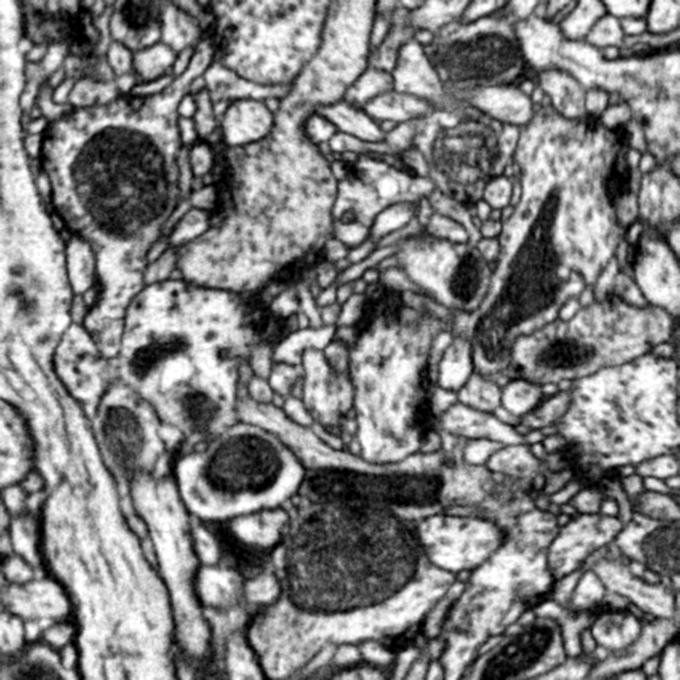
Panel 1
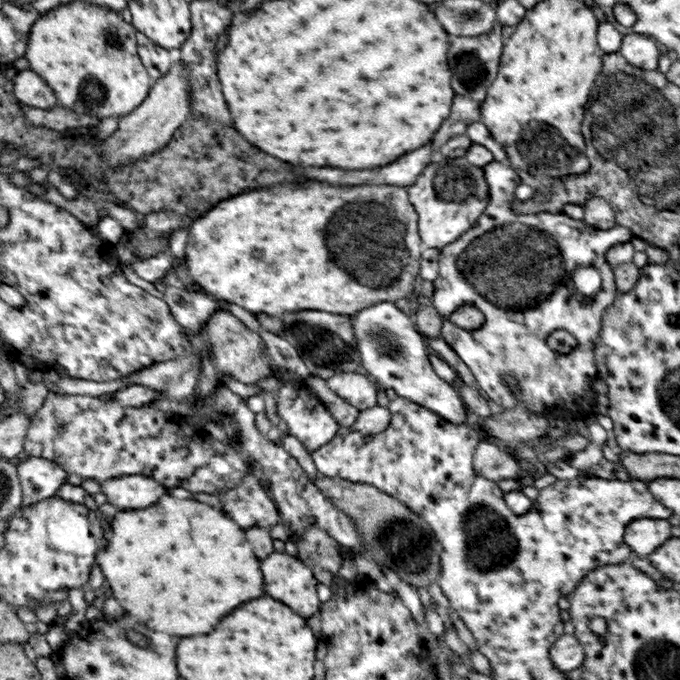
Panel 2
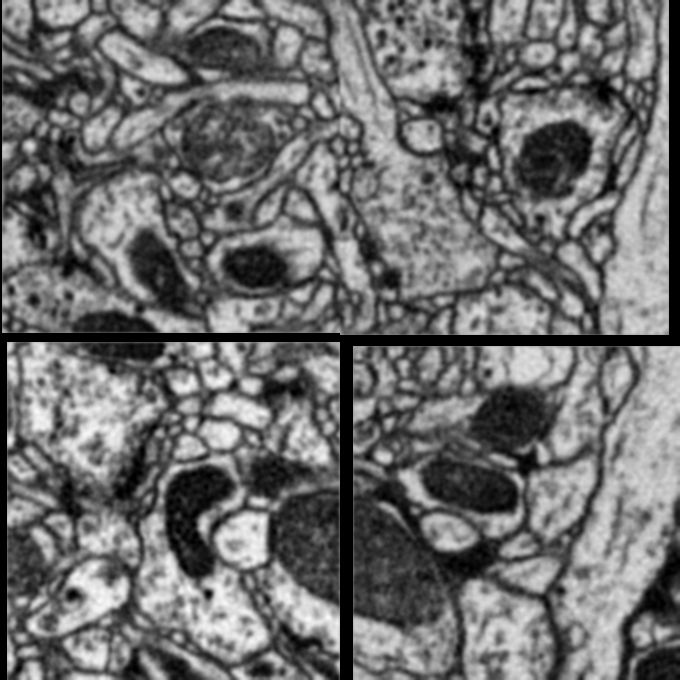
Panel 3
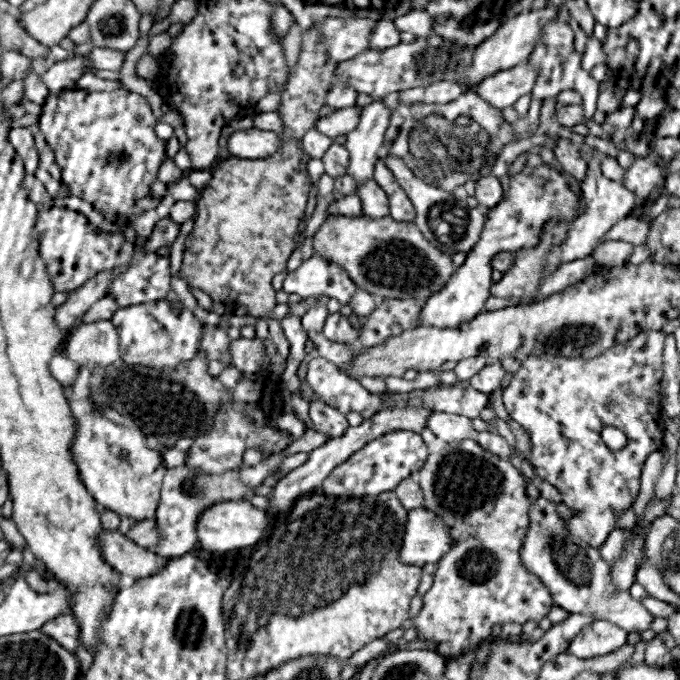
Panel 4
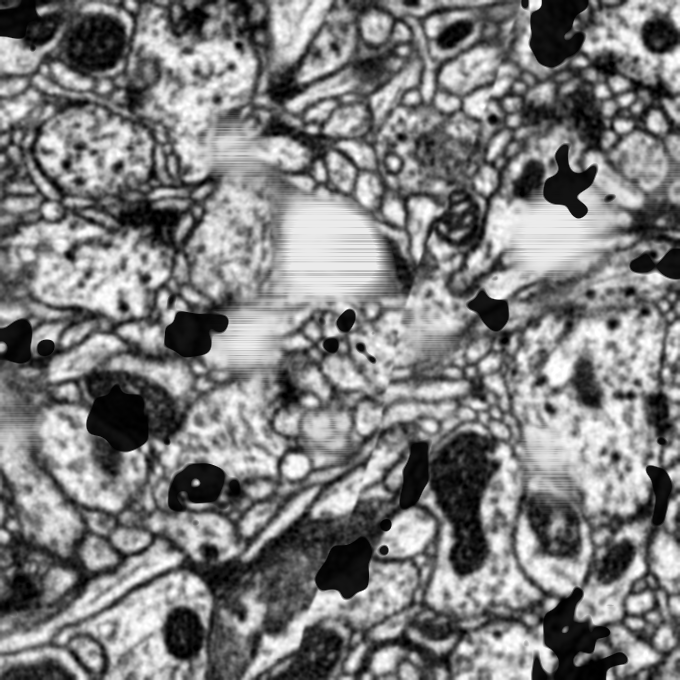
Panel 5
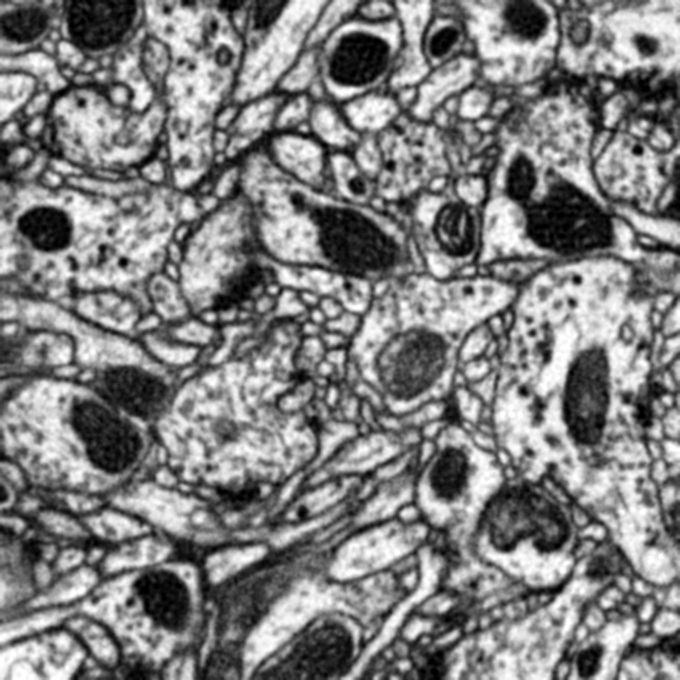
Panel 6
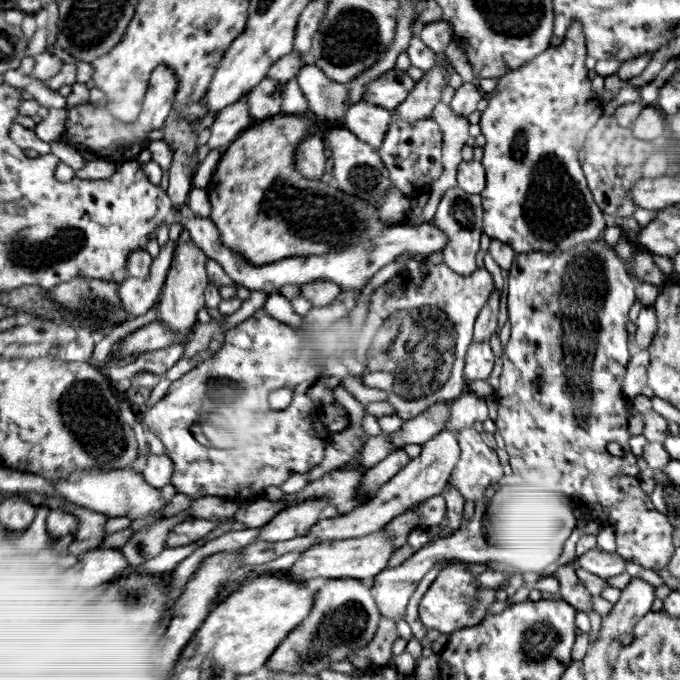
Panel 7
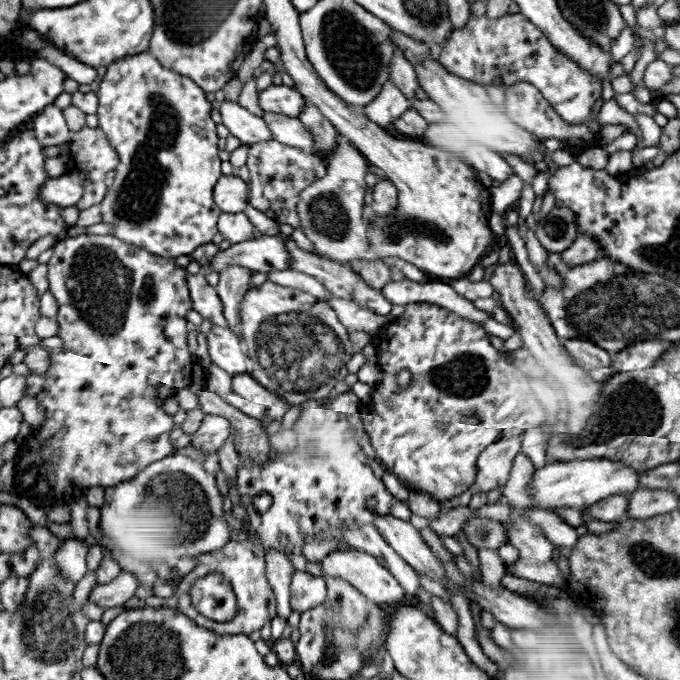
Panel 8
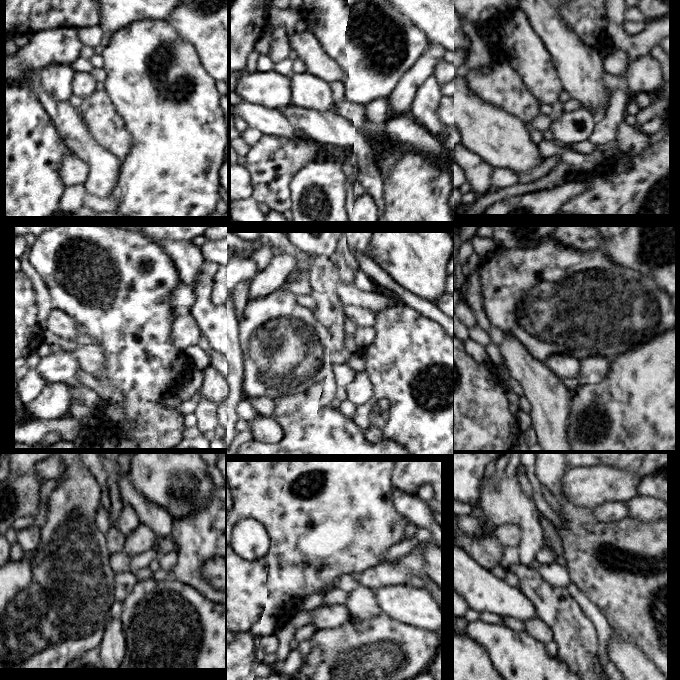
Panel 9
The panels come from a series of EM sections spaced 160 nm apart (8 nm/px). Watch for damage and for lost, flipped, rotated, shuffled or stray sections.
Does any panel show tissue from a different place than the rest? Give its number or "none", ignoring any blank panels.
2

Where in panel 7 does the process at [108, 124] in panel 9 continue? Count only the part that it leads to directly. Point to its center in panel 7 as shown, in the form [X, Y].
[612, 163]

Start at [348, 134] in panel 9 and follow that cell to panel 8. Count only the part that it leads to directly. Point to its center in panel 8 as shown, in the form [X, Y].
[287, 130]

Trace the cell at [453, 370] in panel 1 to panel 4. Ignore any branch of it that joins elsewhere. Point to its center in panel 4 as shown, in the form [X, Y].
[537, 196]

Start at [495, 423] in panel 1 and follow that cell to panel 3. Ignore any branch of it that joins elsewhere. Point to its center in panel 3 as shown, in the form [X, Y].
[232, 404]

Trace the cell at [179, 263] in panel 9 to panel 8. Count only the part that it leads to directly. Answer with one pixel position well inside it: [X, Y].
[205, 300]

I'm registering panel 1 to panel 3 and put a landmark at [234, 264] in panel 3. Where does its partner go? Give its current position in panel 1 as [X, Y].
[453, 270]

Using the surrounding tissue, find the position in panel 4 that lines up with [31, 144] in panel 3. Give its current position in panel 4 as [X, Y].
[649, 151]

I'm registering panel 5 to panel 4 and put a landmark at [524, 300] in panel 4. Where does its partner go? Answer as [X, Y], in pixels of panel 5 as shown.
[529, 289]

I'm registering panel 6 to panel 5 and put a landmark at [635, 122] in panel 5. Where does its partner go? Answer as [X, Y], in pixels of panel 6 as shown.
[629, 133]

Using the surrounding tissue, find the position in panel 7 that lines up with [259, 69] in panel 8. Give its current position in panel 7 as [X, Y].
[429, 54]

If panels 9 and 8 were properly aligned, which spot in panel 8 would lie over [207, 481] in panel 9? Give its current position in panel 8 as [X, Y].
[207, 497]

